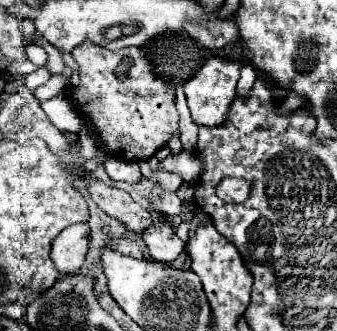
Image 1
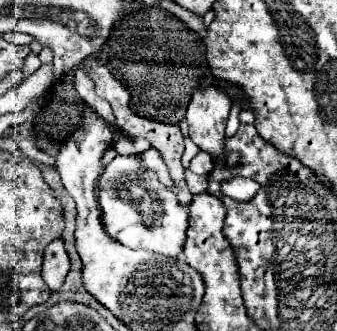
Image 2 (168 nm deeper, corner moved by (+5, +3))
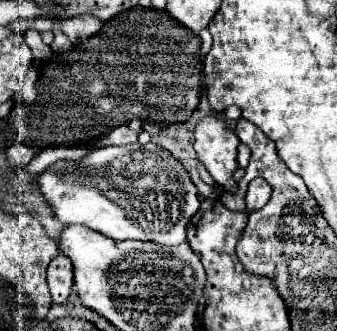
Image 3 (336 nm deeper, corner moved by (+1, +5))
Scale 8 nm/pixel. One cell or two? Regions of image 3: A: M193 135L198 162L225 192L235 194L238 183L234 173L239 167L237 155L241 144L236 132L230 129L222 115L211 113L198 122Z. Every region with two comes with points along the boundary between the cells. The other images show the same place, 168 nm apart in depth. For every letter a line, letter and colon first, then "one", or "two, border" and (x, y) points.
A: one

